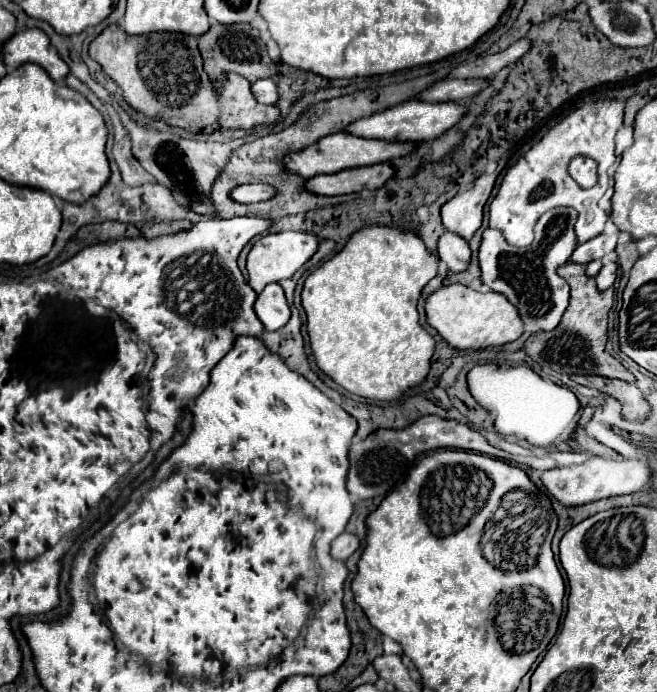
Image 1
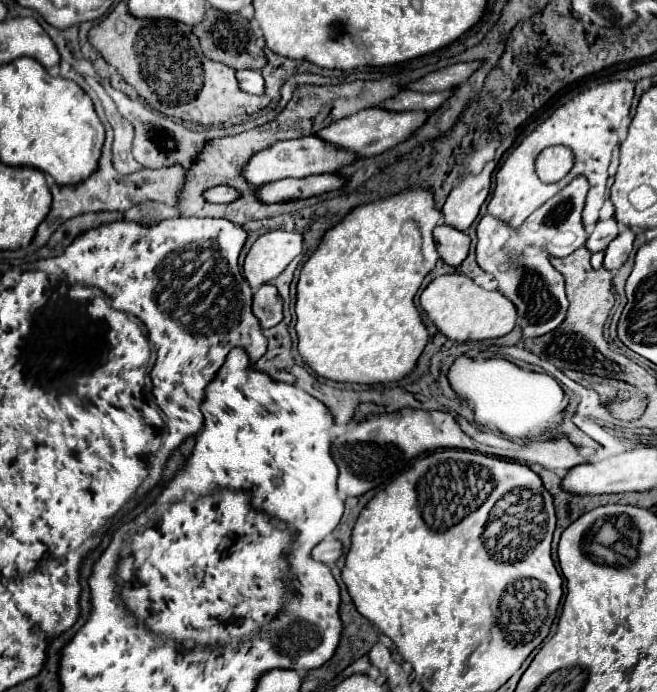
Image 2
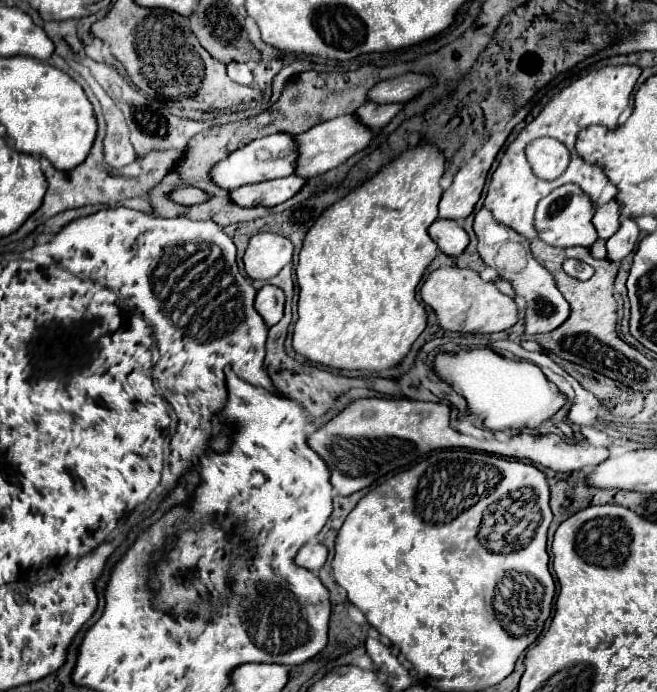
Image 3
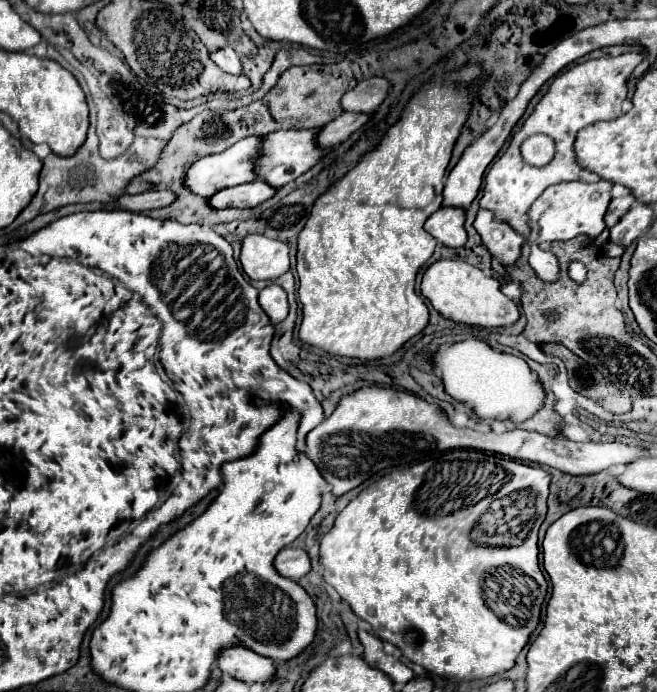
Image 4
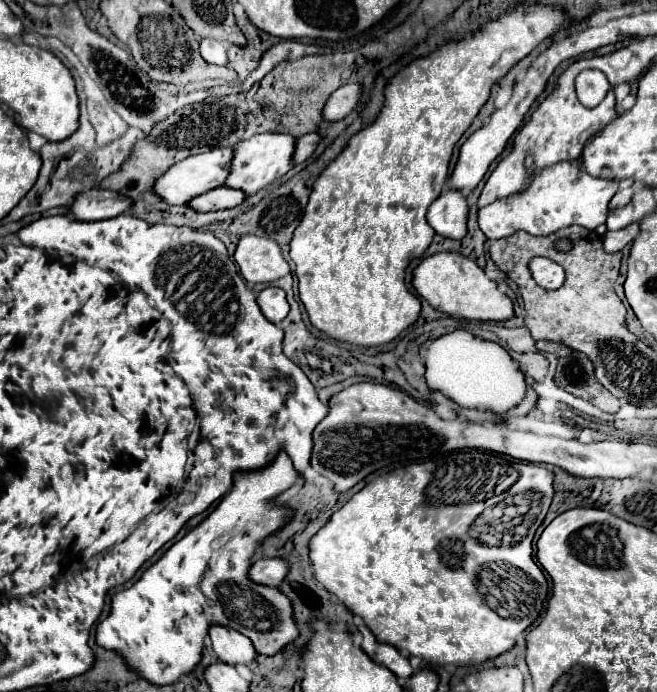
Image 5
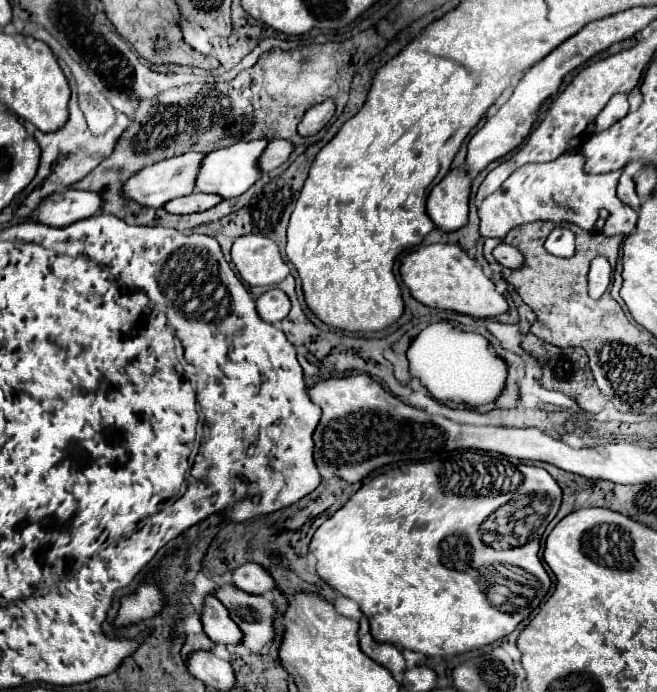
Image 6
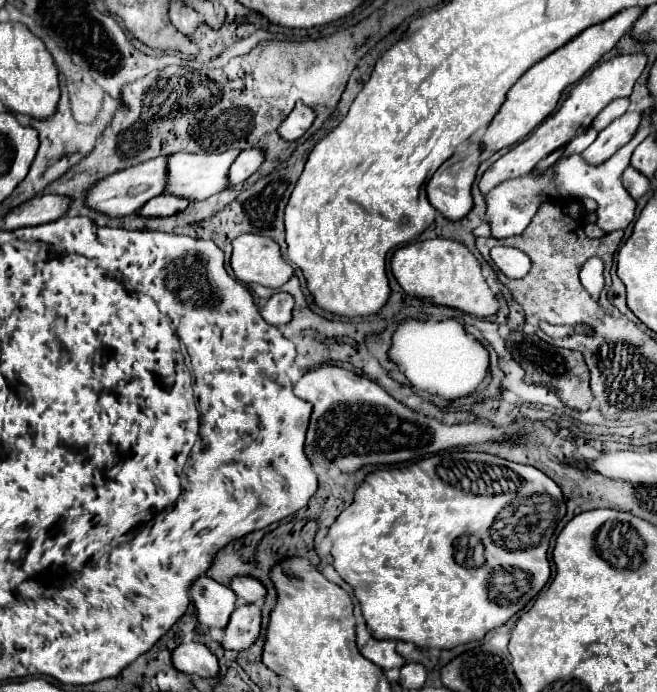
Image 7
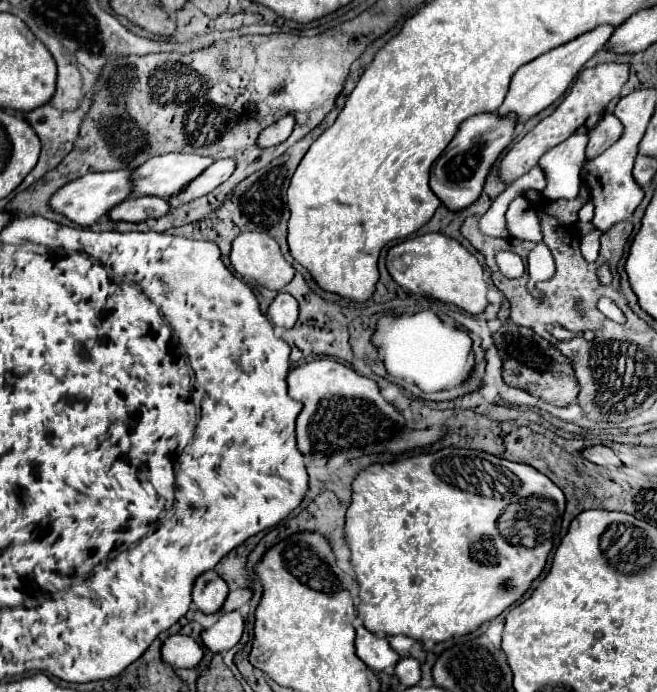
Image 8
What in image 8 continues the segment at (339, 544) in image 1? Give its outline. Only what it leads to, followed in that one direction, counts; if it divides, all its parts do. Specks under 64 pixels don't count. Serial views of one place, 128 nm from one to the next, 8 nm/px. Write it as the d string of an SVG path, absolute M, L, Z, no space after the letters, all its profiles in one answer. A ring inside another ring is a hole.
M236 588L236 590L232 590L232 592L228 594L224 606L220 608L220 612L232 612L232 610L238 610L240 606L248 604L250 596L252 596L252 592L250 592L248 588Z

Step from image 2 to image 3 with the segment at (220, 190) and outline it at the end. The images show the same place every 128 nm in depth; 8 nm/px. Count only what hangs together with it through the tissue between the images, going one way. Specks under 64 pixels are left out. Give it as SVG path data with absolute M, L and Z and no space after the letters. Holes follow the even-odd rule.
M178 188L174 192L168 194L168 198L176 204L182 204L182 206L188 206L188 204L200 204L206 200L206 192L198 190L198 188Z

